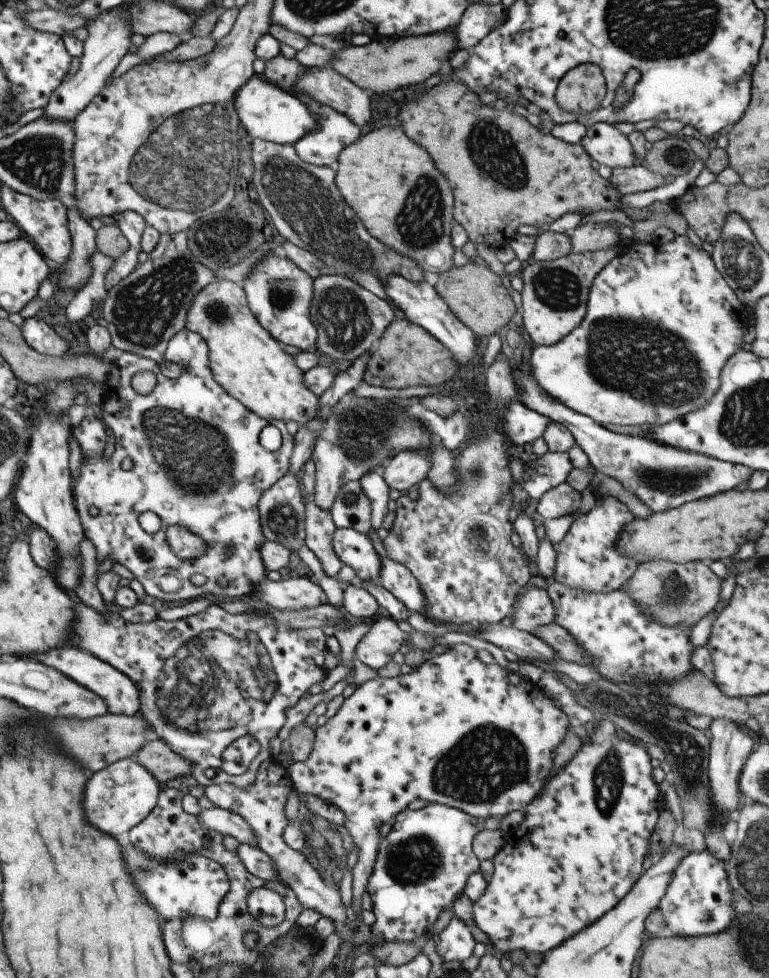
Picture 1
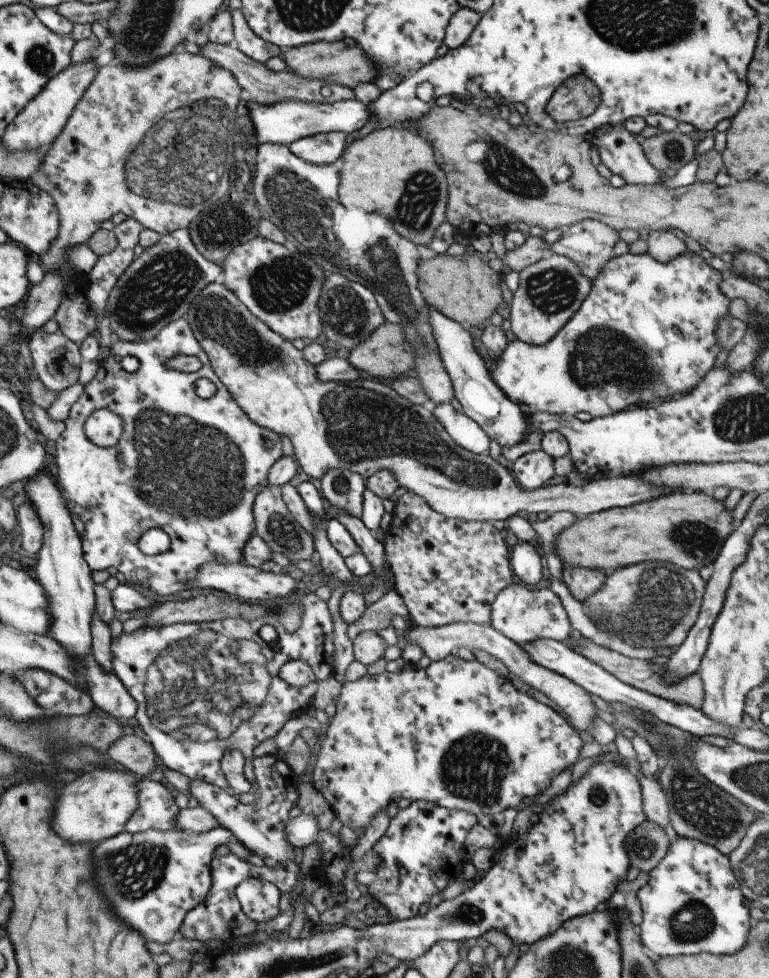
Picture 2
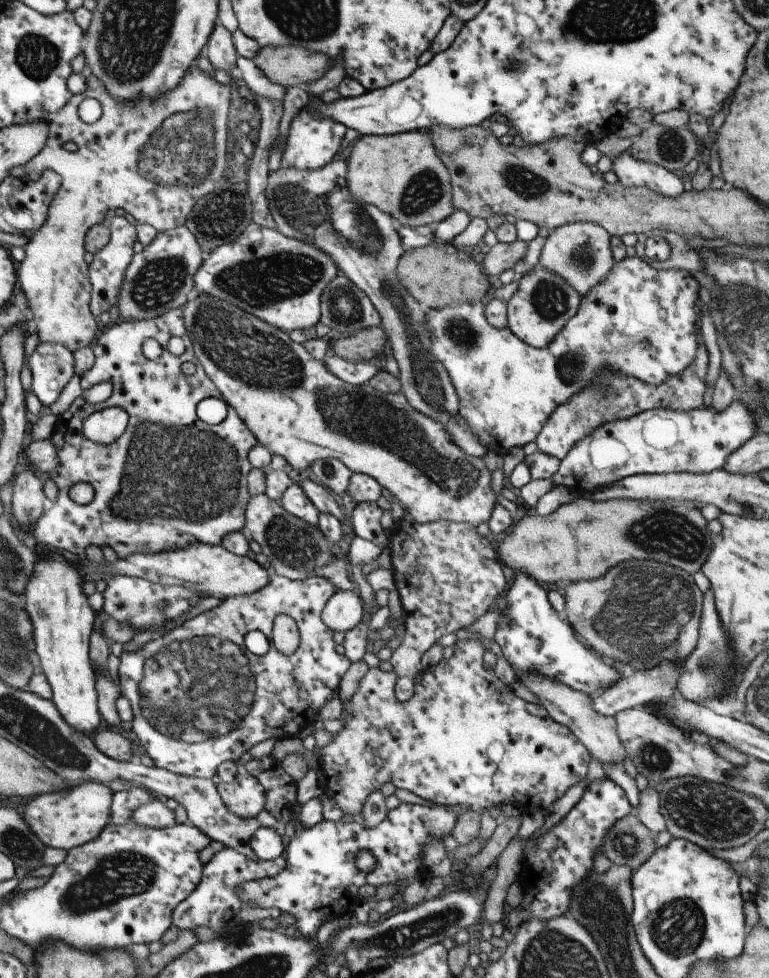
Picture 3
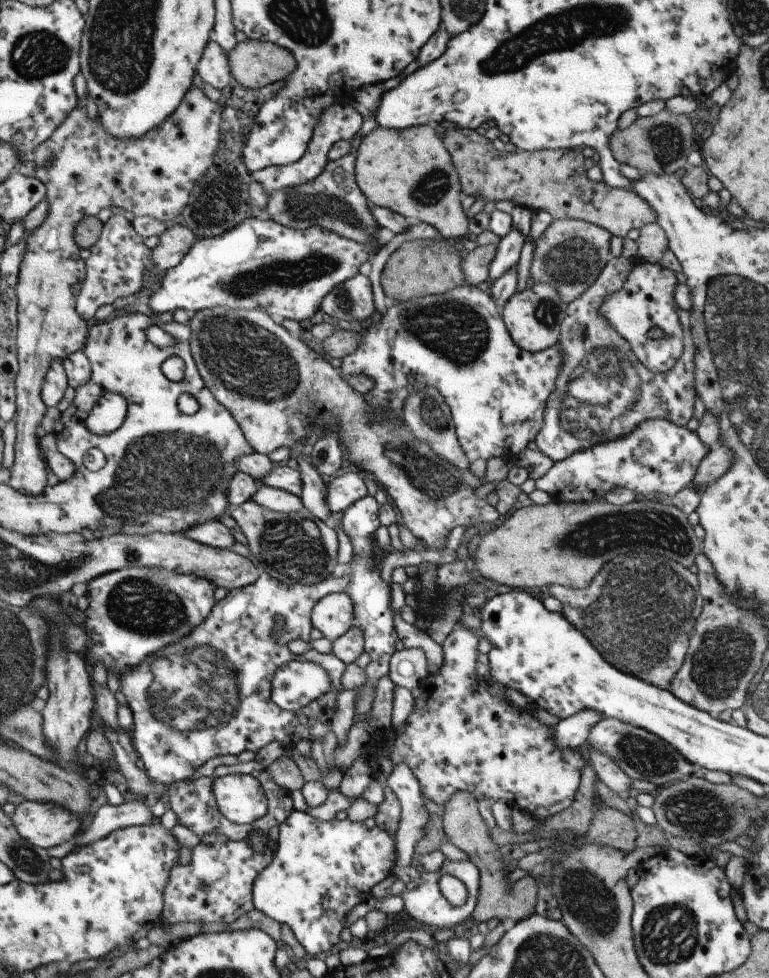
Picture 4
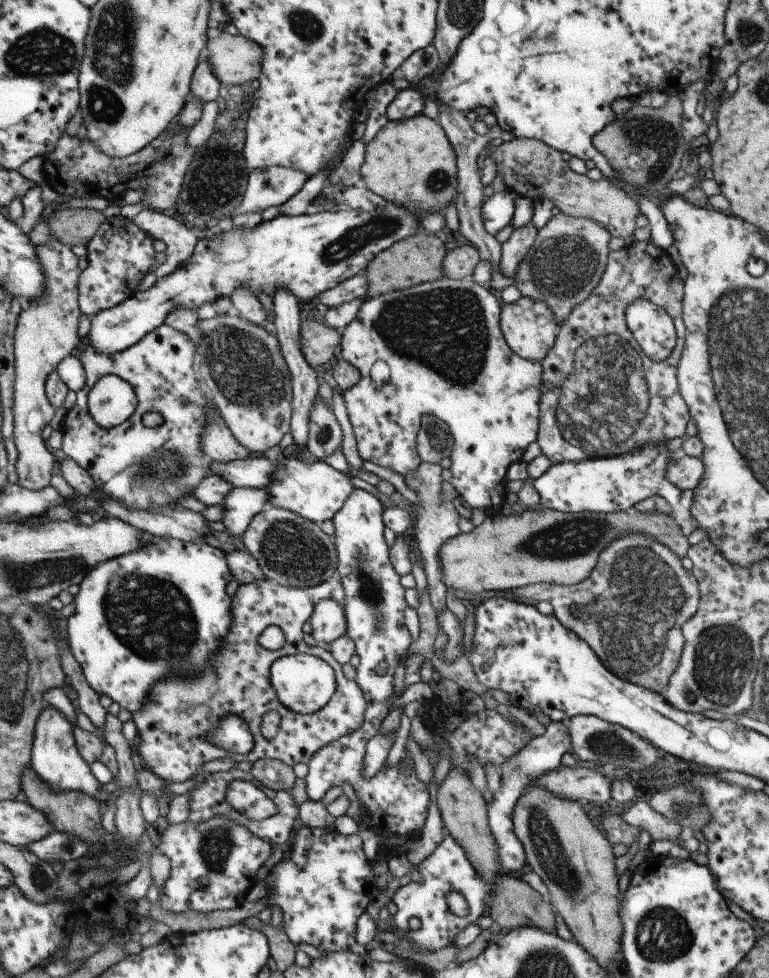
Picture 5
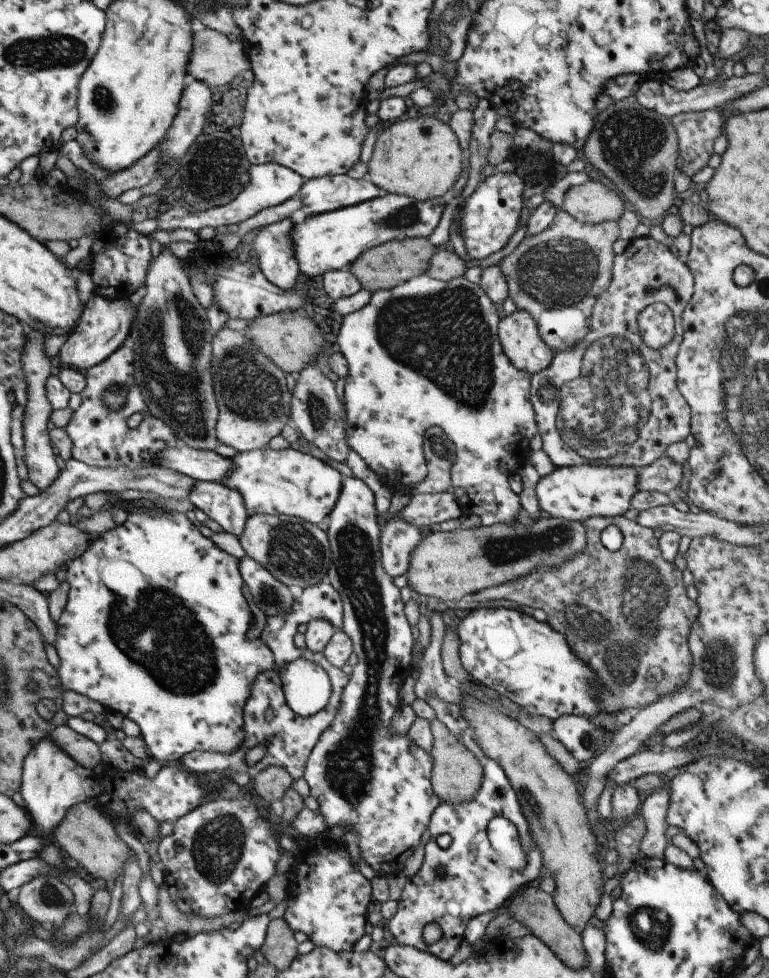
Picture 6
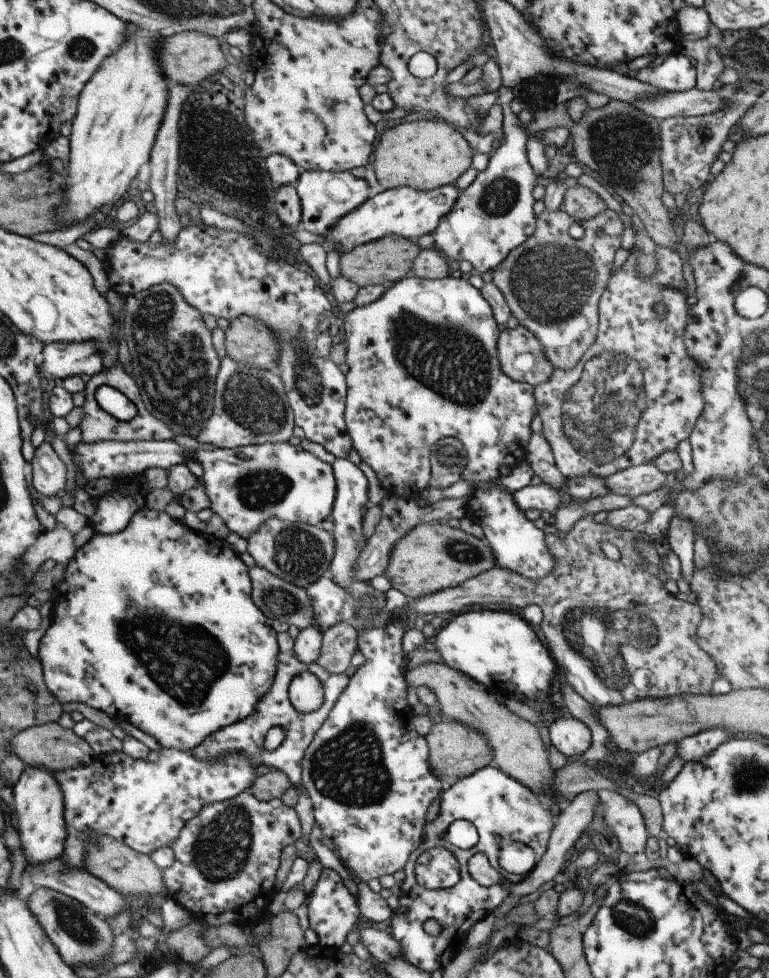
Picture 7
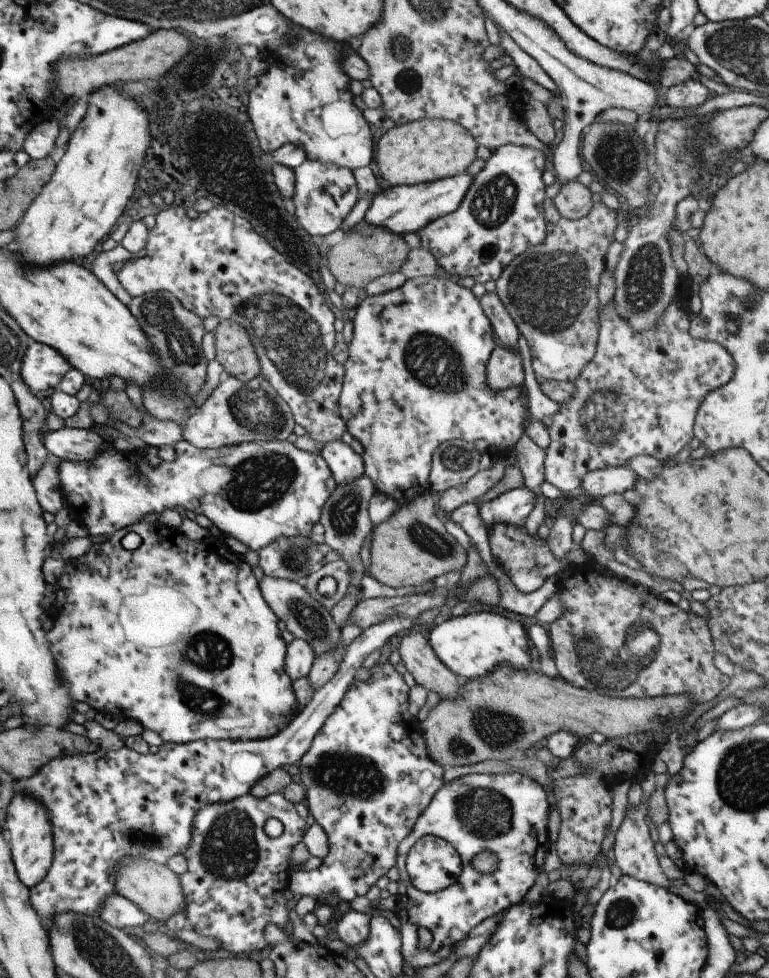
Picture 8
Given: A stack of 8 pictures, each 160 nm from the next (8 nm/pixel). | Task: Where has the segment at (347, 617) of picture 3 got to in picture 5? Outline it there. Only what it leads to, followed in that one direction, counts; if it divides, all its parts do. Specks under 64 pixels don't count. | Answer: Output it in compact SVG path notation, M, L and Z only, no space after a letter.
M321 599L314 604L310 616L310 635L317 642L333 642L346 632L342 605L333 599Z

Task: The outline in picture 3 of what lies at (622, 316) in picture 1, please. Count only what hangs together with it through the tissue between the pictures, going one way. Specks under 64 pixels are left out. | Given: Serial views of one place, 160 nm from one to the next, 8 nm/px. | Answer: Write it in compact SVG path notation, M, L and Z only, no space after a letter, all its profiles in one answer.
M637 255L625 256L612 264L599 284L581 296L575 314L543 348L525 344L507 327L493 328L486 321L480 302L428 309L423 314L422 326L430 332L431 352L453 383L458 396L457 413L487 451L503 455L513 446L523 447L534 441L555 407L566 403L587 385L593 385L602 376L603 369L657 386L690 365L698 349L696 321L703 305L697 295L699 287L692 273L679 269L656 270Z

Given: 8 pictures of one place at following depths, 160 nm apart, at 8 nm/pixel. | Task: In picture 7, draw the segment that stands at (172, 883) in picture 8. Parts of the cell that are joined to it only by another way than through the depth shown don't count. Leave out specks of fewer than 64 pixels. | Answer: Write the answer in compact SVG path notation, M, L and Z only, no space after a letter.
M103 835L86 846L85 870L103 881L109 888L125 896L135 894L157 894L165 896L165 885L162 881L162 869L158 868L149 855L141 854L123 841Z

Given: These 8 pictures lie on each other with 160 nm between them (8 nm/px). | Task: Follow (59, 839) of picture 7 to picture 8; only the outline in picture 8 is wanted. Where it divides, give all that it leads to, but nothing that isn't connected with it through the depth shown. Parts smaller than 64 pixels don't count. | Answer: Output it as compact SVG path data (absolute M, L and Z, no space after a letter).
M15 794L9 806L6 829L9 833L11 853L14 856L19 879L31 889L43 881L43 878L49 873L50 863L53 861L53 828L46 807L27 794L21 794L21 796Z

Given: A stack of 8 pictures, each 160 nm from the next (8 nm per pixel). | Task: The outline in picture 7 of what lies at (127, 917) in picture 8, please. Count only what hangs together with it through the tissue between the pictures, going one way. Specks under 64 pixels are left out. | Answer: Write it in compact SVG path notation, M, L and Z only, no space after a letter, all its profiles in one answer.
M61 857L47 861L45 865L36 865L31 863L26 868L26 874L35 886L50 888L76 900L82 904L87 910L95 913L97 916L106 919L109 916L115 916L124 906L123 900L119 897L118 892L109 888L103 881L89 874L85 869L70 867L64 863Z

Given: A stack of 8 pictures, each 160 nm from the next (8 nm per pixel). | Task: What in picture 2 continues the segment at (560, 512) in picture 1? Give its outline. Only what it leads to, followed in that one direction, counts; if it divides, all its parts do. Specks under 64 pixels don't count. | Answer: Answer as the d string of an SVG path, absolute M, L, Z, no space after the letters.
M223 283L206 284L194 296L184 317L195 340L198 340L199 346L208 356L212 371L237 406L257 426L276 432L280 438L287 437L292 444L292 456L299 468L315 480L320 480L329 469L345 469L365 480L374 472L387 469L392 472L398 486L404 486L407 491L418 494L431 510L440 515L487 522L505 521L517 512L535 512L548 517L559 511L567 511L572 512L577 519L582 519L591 513L628 507L670 492L644 483L642 478L635 476L593 479L582 486L567 483L543 485L536 490L526 491L488 453L473 454L457 446L435 420L433 412L429 412L427 405L407 401L397 395L389 384L367 376L365 379L359 377L346 383L319 382L314 366L305 360L303 353L293 347L291 341L281 338L255 318Z

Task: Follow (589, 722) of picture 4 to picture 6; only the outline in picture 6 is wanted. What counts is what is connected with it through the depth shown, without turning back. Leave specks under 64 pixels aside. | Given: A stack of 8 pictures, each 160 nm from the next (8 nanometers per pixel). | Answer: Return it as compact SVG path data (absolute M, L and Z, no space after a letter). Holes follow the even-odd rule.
M487 759L482 766L479 788L471 799L464 803L439 803L431 813L427 828L429 840L423 846L421 865L404 884L397 910L387 922L391 940L448 961L464 940L463 933L468 920L489 911L503 909L509 898L517 894L517 888L535 880L542 866L535 843L531 839L532 849L526 853L522 871L512 871L499 860L487 838L487 823L495 817L503 817L517 826L519 834L523 834L523 826L525 830L528 828L504 770L496 760ZM440 834L449 834L451 837L448 848L442 849L435 843L435 838ZM425 924L437 924L441 930L440 938L432 944L425 943L421 938Z

